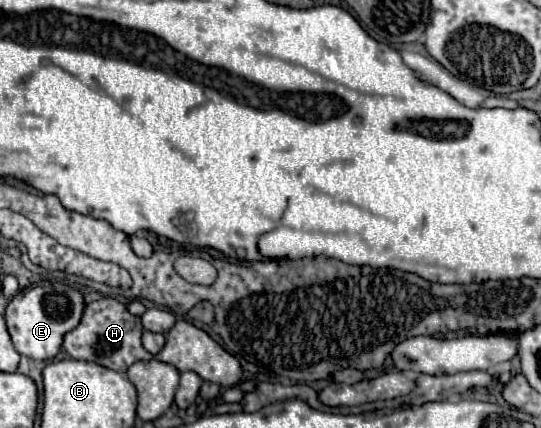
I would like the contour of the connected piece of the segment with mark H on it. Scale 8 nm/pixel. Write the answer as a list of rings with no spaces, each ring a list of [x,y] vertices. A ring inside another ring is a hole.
[[[101,298],[85,306],[81,324],[65,334],[63,348],[71,358],[95,362],[107,366],[115,372],[127,372],[127,368],[139,360],[151,360],[153,356],[141,346],[143,326],[139,316],[133,316],[121,302],[115,298]]]

